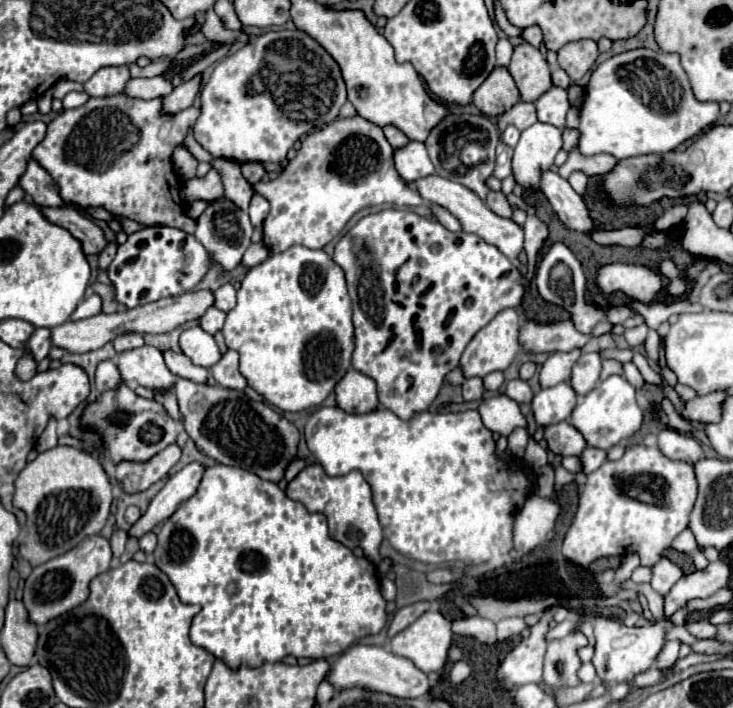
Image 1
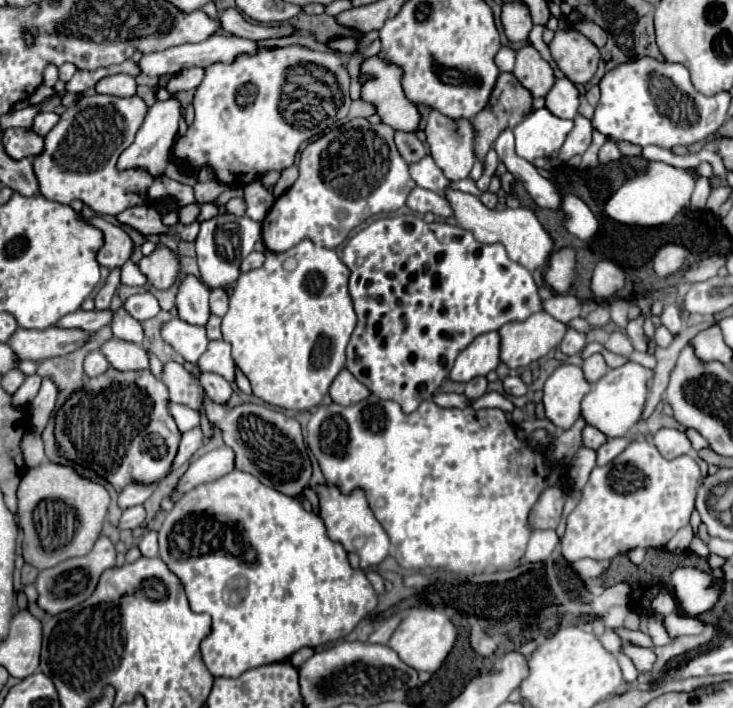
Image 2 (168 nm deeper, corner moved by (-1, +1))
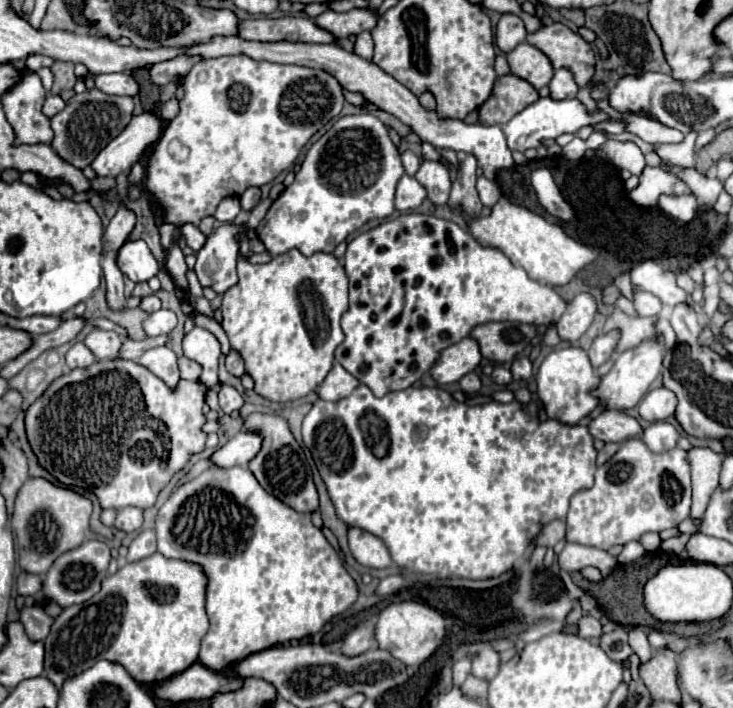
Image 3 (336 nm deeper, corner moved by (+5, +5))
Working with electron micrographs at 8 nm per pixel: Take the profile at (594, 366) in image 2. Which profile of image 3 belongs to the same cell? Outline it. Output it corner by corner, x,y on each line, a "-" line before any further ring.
610,330
610,332
600,334
600,336
594,338
594,342
592,342
590,350
588,350
588,358
590,358
594,368
602,366
608,358
614,356
618,340
620,340
620,330

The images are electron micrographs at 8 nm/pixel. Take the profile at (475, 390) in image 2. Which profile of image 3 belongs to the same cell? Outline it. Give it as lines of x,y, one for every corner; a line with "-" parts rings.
474,372
466,374
466,376
460,378
460,388
462,388
466,394
476,394
476,392
480,390
480,378
478,378

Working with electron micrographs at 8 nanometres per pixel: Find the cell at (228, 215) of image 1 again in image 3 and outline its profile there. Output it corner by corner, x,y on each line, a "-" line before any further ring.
222,224
214,230
208,238
206,246
196,254
196,268
198,280
202,286
214,288
218,294
224,294
238,282
236,276
236,258
240,240
234,236
242,232
242,238
256,238
254,230
246,230
244,226
236,224

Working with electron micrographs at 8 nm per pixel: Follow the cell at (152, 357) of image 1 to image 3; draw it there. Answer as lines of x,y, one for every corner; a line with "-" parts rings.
92,330
84,338
84,344
92,350
92,354
98,360
106,360
106,358
118,358
122,338
112,330

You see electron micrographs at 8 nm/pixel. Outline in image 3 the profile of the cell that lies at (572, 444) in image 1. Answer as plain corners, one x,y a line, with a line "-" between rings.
612,408
590,422
590,432
594,434
594,438
604,442
624,442
628,438
642,436
642,426
626,412

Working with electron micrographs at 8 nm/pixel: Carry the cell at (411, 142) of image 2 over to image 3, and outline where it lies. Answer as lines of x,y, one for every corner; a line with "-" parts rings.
404,152
402,154
402,164
406,168
406,174
408,176
414,176
418,172
418,166
420,166
420,160
412,154
412,152

